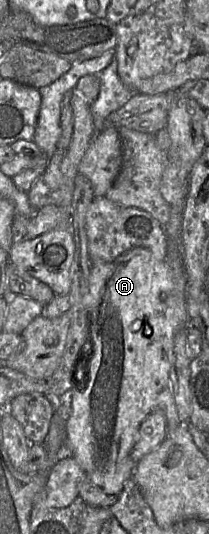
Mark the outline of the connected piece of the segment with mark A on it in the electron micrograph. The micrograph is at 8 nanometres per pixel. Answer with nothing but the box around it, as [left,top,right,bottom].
[65,247,191,508]

